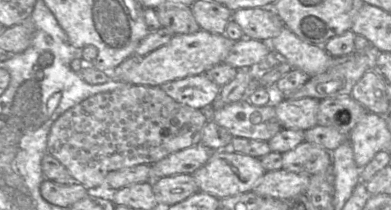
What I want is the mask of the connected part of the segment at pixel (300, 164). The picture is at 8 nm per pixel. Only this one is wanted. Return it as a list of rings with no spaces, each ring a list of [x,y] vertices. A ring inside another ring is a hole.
[[[303,141],[282,154],[282,169],[312,176],[325,172],[331,165],[331,152],[321,146]]]

